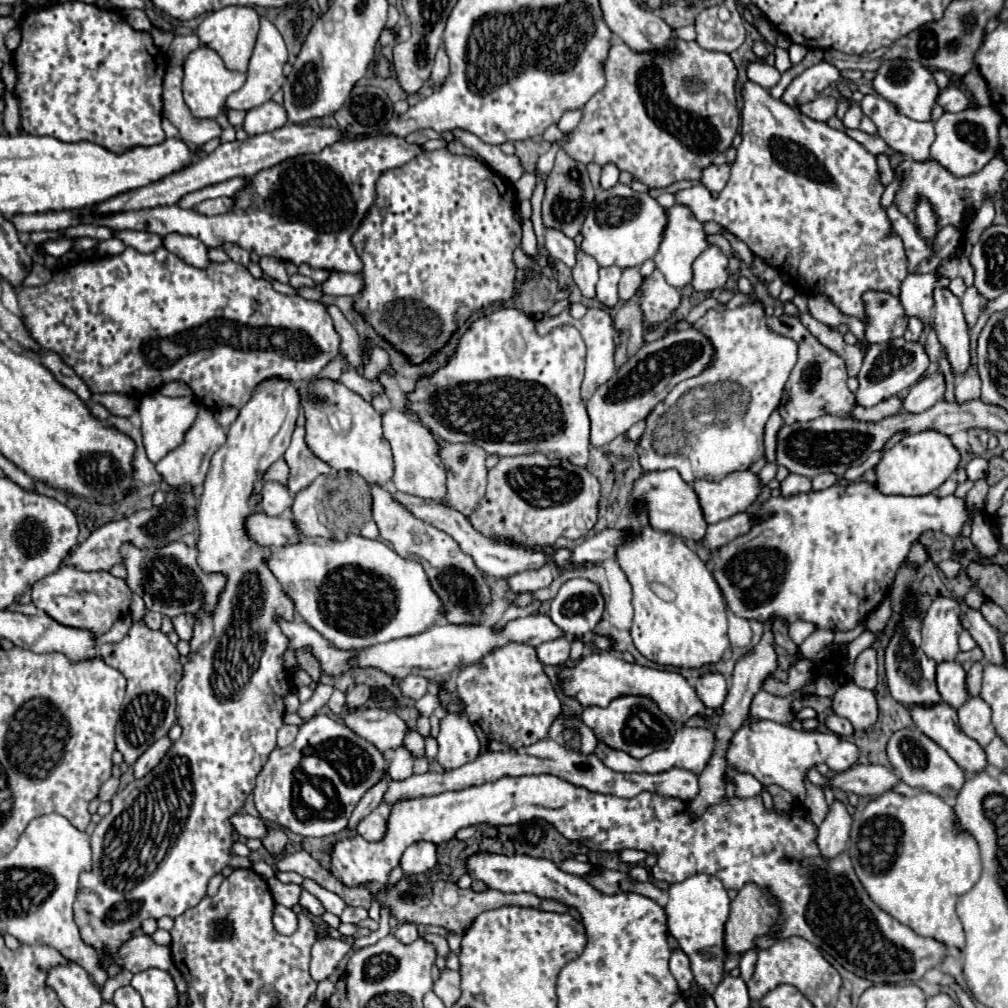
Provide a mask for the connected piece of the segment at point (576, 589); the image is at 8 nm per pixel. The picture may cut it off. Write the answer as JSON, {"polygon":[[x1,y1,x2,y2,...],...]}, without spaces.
{"polygon":[[573,578,567,580,551,602,551,620,569,636,587,636,601,620,605,600,597,584]]}

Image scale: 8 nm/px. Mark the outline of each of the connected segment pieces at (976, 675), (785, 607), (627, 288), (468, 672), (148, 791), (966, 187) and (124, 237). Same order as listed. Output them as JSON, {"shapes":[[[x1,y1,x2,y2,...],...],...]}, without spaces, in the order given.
{"shapes":[[[975,662,971,666,971,670,967,672,967,688,969,688,969,694,971,696,979,696,981,678,983,678,983,664,981,662]],[[851,482,849,486,835,484,821,492,771,498,761,506,759,514,773,516,715,552,715,580,727,604,741,618,765,622,773,616,785,618,789,624,795,620,807,620,817,628,833,632,855,628,859,620,867,618,879,606,887,596,909,546,919,534,925,530,939,530,955,536,961,532,961,526,973,518,973,512,967,510,963,498,937,498,935,494,885,496,869,482]],[[625,268,619,280,619,298,629,300,637,292,641,282,643,282,643,276,639,274,639,268]],[[507,644,497,648,481,662,463,668,455,678,455,684,483,752,531,746,547,738,549,726,561,714,555,684,543,672,543,666,533,654,533,646,527,644]],[[265,380,257,386,253,398,249,400,249,404,245,408,241,408,237,420,231,424,229,432,227,432,227,442,213,454,211,460,211,468,205,476,203,482,203,494,199,500,199,510,197,510,197,518,199,518,199,538,197,538,197,562,199,568,203,572,221,572,227,582,225,588,221,590,221,596,217,600,217,608,213,612,205,612,205,616,195,616,193,618,193,638,189,640,189,660,187,664,183,664,183,678,177,684,177,724,181,726,183,734,179,740,175,740,169,748,169,752,163,756,163,760,157,764,157,768,153,768,149,774,145,774,139,780,133,780,131,784,127,784,123,790,119,790,113,798,111,798,111,812,107,816,101,818,101,822,97,824,95,832,91,834,91,850,93,850,93,864,91,864,91,872,81,872,79,876,79,894,77,900,73,904,73,912,75,912,75,922,79,926,81,938,85,944,93,946,99,958,99,966,107,972,109,978,113,978,121,966,117,964,117,952,121,948,121,944,125,944,125,940,129,940,129,936,133,936,135,930,141,928,141,922,147,918,155,918,159,920,161,916,171,916,177,918,179,914,183,914,185,910,197,906,201,902,201,898,207,892,207,884,211,880,211,876,219,874,225,866,229,868,251,868,251,860,249,858,241,858,231,854,231,846,233,846,233,826,229,822,231,816,235,816,247,796,253,792,255,788,255,778,261,772,267,756,273,752,275,748,275,736,277,730,283,726,283,716,285,716,285,702,283,698,295,690,293,678,287,678,287,670,285,670,285,662,283,662,283,654,289,650,289,640,287,636,281,632,281,626,277,624,277,616,285,616,285,620,295,620,295,608,293,608,293,600,289,600,289,596,285,596,285,592,281,592,281,584,277,584,277,578,269,572,267,564,265,564,265,556,269,556,269,548,257,544,247,532,245,532,245,520,251,514,251,502,253,498,259,494,261,498,261,488,263,488,263,474,265,470,277,462,289,442,291,442,291,434,295,428,295,420,299,414,299,392,297,388,287,382,287,380]],[[1003,156,993,158,981,172,965,176,965,178,953,176,951,172,947,172,941,164,937,164,933,160,929,160,929,162,905,160,897,170,897,176,903,176,903,184,901,184,901,188,895,196,895,202,899,204,901,212,907,214,907,218,911,222,915,222,915,202,917,202,919,196,925,196,925,198,931,200,933,210,939,216,939,228,943,228,947,224,963,228,965,226,965,218,963,218,965,208,973,206,973,210,977,210,987,194,993,196,997,192,997,188,1001,186,1001,178,1003,178,1005,172,1007,172,1007,162,1005,162]],[[123,230,123,232,113,232,115,238,119,238,125,246,135,248,139,252,153,252,161,246,161,236,151,234,151,232,133,232,133,230]]]}

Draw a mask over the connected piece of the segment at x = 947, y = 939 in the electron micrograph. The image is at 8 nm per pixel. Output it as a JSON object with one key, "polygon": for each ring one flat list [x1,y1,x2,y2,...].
{"polygon":[[885,792,871,800,865,810,853,818,849,858,871,900,895,920,913,928,921,936,939,940,947,948,965,948,965,932,955,914,955,904,977,884,981,876,979,846,969,832,957,832,957,824,953,824,953,808,939,796,921,792,913,798,907,798,897,792]]}

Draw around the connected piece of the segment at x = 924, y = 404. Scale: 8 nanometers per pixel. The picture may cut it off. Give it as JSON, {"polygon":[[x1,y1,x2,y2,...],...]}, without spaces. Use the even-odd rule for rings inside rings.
{"polygon":[[941,372,925,376,917,384,913,384,909,394,903,398,903,412,913,414,925,412,935,402,939,402,943,394,945,394,945,376]]}

